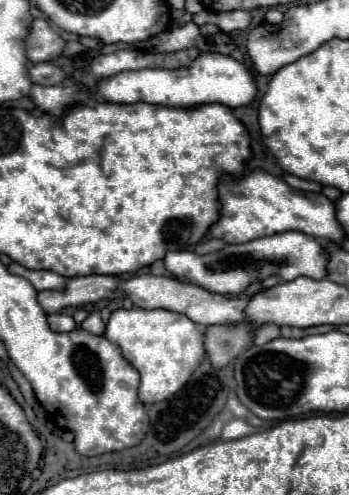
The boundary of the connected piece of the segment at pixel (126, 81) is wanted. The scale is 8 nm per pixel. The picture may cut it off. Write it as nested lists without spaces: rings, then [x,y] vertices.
[[[206,51],[190,69],[142,69],[142,71],[130,71],[130,73],[118,73],[112,79],[100,81],[96,89],[90,93],[102,95],[110,103],[156,103],[156,105],[168,105],[168,107],[192,107],[200,103],[222,103],[226,107],[244,107],[250,105],[258,93],[254,75],[232,57]]]

